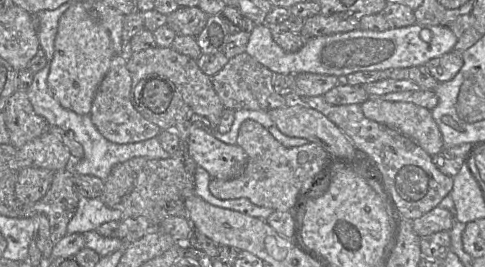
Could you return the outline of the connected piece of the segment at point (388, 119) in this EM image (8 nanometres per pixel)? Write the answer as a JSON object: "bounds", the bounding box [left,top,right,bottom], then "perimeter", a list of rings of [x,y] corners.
{"bounds":[361,97,444,156],"perimeter":[[[371,97],[361,104],[361,108],[365,117],[397,130],[430,156],[444,149],[442,134],[431,110],[411,102],[393,102]]]}

